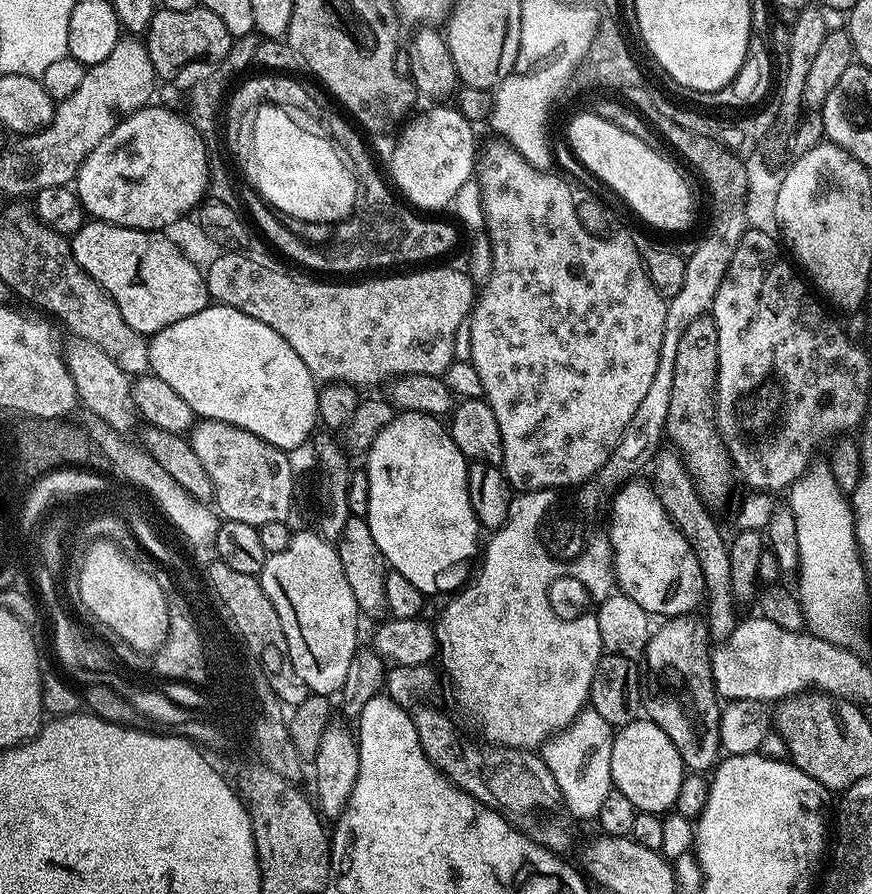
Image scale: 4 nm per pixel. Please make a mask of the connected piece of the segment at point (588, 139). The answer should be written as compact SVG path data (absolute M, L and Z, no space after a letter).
M584 112L581 116L576 116L572 121L568 124L568 144L567 147L570 149L573 157L577 161L581 160L582 163L585 164L586 167L589 168L590 171L593 172L594 175L597 176L598 179L601 180L602 183L605 184L608 188L613 188L614 191L617 192L618 195L621 196L622 199L625 200L626 203L629 204L630 207L633 208L634 211L637 212L638 215L641 216L642 219L645 220L646 223L649 224L652 228L661 228L664 232L680 232L683 228L688 228L692 224L692 188L688 185L688 180L683 176L682 173L679 172L678 169L675 168L674 165L671 164L670 161L667 160L666 157L663 156L660 152L655 152L651 147L653 146L647 140L639 140L634 134L630 134L626 130L622 130L618 126L614 126L614 122L610 122L608 117L603 114L597 114L595 116L592 112Z

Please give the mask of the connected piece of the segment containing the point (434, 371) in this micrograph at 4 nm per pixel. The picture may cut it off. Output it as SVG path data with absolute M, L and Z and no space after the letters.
M227 250L219 253L212 260L212 265L206 268L206 279L208 282L209 297L215 303L225 304L234 310L242 310L242 314L246 314L250 318L258 318L262 322L266 322L266 326L270 326L270 330L274 330L278 334L282 334L282 338L286 338L286 342L290 342L290 346L294 350L294 354L298 354L298 358L302 358L302 362L306 362L306 366L310 370L310 374L315 376L320 382L356 382L356 379L364 372L368 360L377 360L380 364L389 364L396 371L396 374L407 374L410 372L421 372L422 374L430 374L431 376L440 376L445 369L452 364L454 353L452 347L456 344L456 335L461 335L462 329L465 327L466 321L469 319L472 311L473 303L478 295L477 289L474 287L467 271L456 268L432 268L436 266L424 266L419 270L408 270L405 276L392 276L396 274L384 274L381 280L372 280L376 278L364 278L361 284L315 284L312 280L295 280L292 276L287 276L280 268L271 268L268 264L263 264L260 260L255 260L249 254L241 254L238 252L229 252Z

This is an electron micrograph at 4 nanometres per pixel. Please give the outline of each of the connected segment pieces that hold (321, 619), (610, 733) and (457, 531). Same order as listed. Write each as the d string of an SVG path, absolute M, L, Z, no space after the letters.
M296 530L291 533L291 540L284 550L269 555L259 577L262 590L266 590L266 598L270 598L270 602L274 602L274 610L278 610L278 619L282 621L282 631L286 634L286 646L290 650L290 662L294 662L298 678L306 682L309 693L327 697L331 697L332 692L339 693L346 682L350 662L358 655L356 627L362 619L358 602L354 602L354 590L350 590L350 582L346 582L339 551L327 544L319 531Z
M588 706L581 709L578 716L561 729L553 740L543 745L540 755L558 784L563 805L570 816L595 819L598 810L602 808L603 799L612 790L610 757L615 733L614 726Z
M401 411L393 415L392 421L372 439L371 446L366 450L370 486L366 519L370 534L374 534L374 542L378 550L382 550L391 571L410 578L410 582L414 582L414 586L418 586L418 590L425 594L455 593L469 579L467 560L475 556L477 559L481 547L482 529L472 509L468 489L470 464L465 460L462 450L454 446L451 431L440 424L443 423L437 417L427 416L425 412Z

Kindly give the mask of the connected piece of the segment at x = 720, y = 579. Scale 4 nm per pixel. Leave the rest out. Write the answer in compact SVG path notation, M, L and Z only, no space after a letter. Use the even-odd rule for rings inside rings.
M661 455L655 461L656 480L654 487L660 493L660 501L666 506L672 521L679 526L682 534L690 542L694 554L700 563L700 569L704 575L704 590L706 593L706 608L708 604L708 616L706 620L709 625L733 623L732 612L728 607L733 607L732 583L730 582L730 554L728 553L729 541L724 540L709 509L704 507L700 496L696 493L696 487L692 485L692 479L688 477L688 471L681 463L679 455ZM664 456L664 457L663 457ZM732 620L732 621L731 621Z

